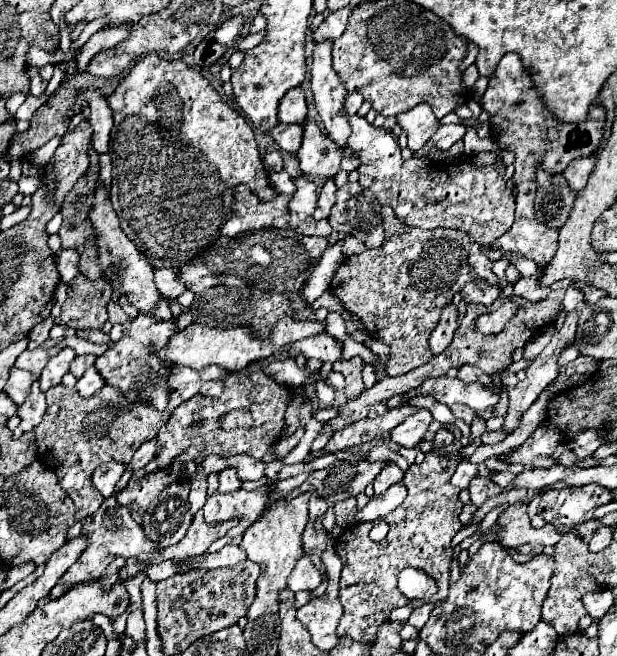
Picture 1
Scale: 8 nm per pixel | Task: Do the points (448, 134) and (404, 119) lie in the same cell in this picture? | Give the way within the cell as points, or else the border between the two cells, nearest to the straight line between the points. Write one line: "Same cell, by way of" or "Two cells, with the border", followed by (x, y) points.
Two cells, with the border (413, 151), (419, 150), (428, 140), (431, 140), (434, 132), (441, 126)

